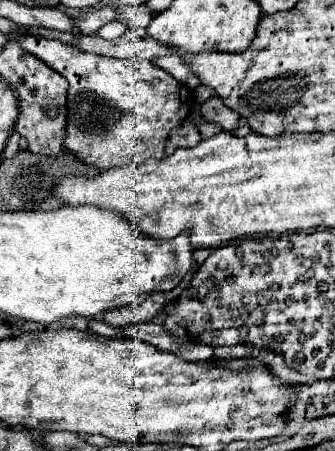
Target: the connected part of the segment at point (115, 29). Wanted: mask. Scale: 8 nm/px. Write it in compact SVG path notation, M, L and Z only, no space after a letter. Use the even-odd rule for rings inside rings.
M110 21L110 23L106 23L100 31L98 31L98 35L102 37L102 39L118 39L122 33L126 31L126 25L124 23L120 23L120 21Z

